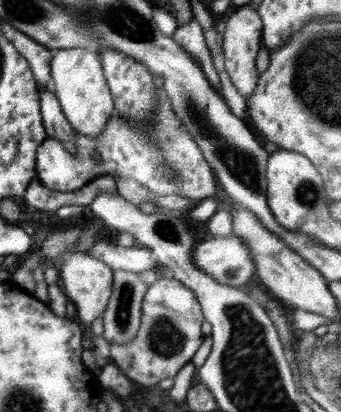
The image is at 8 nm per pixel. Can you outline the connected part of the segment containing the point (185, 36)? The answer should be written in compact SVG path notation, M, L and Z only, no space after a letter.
M193 18L188 24L183 25L173 38L179 47L188 51L197 60L203 75L209 80L213 89L219 91L222 88L220 78L214 69L212 53L207 47L202 27L199 26L198 21Z

